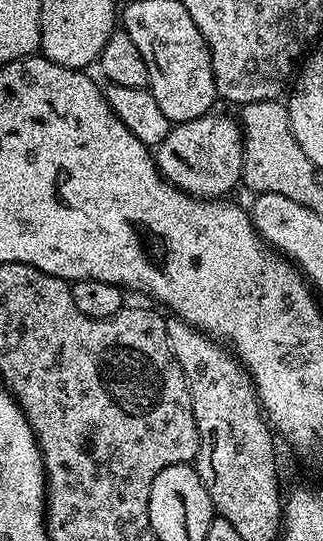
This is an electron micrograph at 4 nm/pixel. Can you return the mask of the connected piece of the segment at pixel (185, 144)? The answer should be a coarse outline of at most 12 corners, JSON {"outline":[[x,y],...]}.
{"outline":[[208,113],[154,148],[159,174],[219,199],[243,178],[243,128]]}

